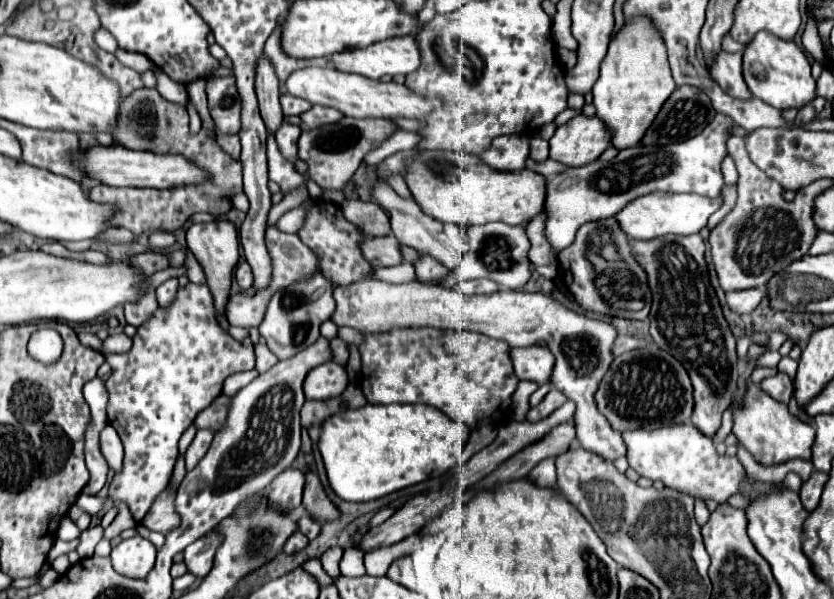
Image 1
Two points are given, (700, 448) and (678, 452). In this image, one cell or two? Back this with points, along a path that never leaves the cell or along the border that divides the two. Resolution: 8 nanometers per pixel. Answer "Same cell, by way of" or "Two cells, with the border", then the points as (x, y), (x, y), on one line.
Same cell, by way of (688, 449)

